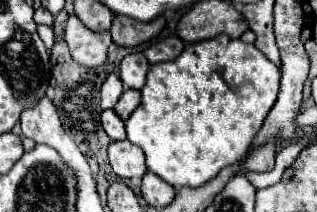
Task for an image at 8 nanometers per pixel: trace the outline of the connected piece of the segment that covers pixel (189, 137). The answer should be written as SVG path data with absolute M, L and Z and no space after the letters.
M217 35L207 41L191 43L185 51L165 63L151 65L147 83L141 89L141 105L125 121L127 139L139 145L147 157L147 169L173 187L201 187L223 167L237 163L249 149L253 135L261 129L265 115L277 101L281 71L255 45L241 39Z

